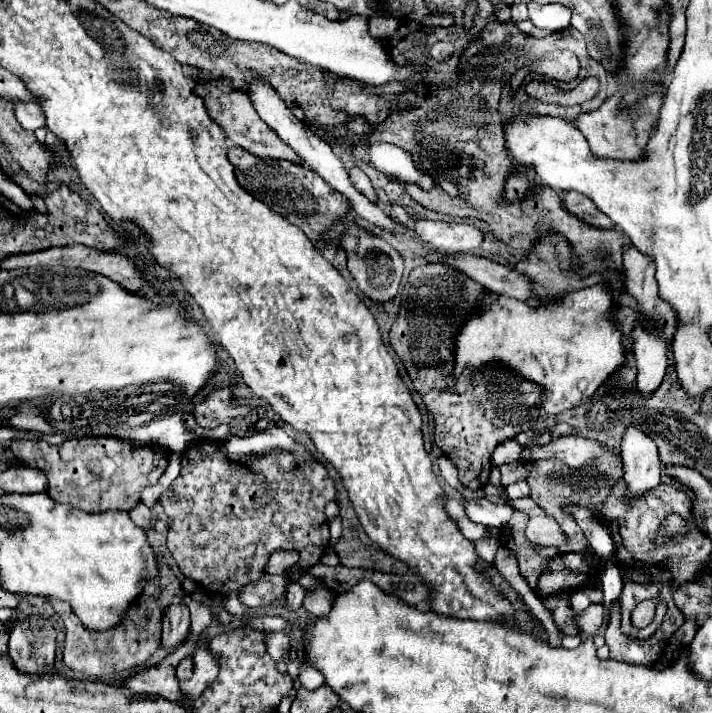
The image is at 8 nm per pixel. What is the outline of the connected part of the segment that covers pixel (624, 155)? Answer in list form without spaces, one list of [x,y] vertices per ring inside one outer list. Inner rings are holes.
[[[658,95],[644,97],[632,109],[618,109],[618,97],[608,97],[600,109],[576,117],[574,125],[584,133],[590,149],[596,157],[610,157],[616,161],[642,161],[646,157],[646,145],[658,121],[658,109],[662,99]]]

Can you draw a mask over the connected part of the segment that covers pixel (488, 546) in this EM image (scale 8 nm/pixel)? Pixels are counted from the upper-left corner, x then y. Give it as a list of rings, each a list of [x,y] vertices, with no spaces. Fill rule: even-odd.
[[[486,537],[486,539],[478,539],[478,541],[474,541],[474,545],[476,545],[476,551],[478,551],[480,559],[488,561],[490,565],[494,565],[496,551],[498,551],[498,547],[500,547],[498,539],[496,539],[496,537]]]

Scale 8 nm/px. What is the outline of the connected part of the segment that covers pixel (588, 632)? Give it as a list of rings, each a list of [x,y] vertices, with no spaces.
[[[592,603],[580,617],[576,617],[576,623],[586,637],[594,637],[604,621],[604,607],[598,603]]]

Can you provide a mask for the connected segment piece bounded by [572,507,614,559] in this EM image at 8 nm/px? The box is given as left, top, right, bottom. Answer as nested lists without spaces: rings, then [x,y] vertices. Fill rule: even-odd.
[[[572,507],[572,511],[574,511],[574,517],[576,517],[578,525],[584,529],[584,535],[586,535],[592,551],[598,557],[602,557],[602,559],[612,557],[612,553],[614,553],[614,541],[610,537],[610,531],[602,523],[598,523],[594,519],[594,515],[592,515],[590,509]]]

